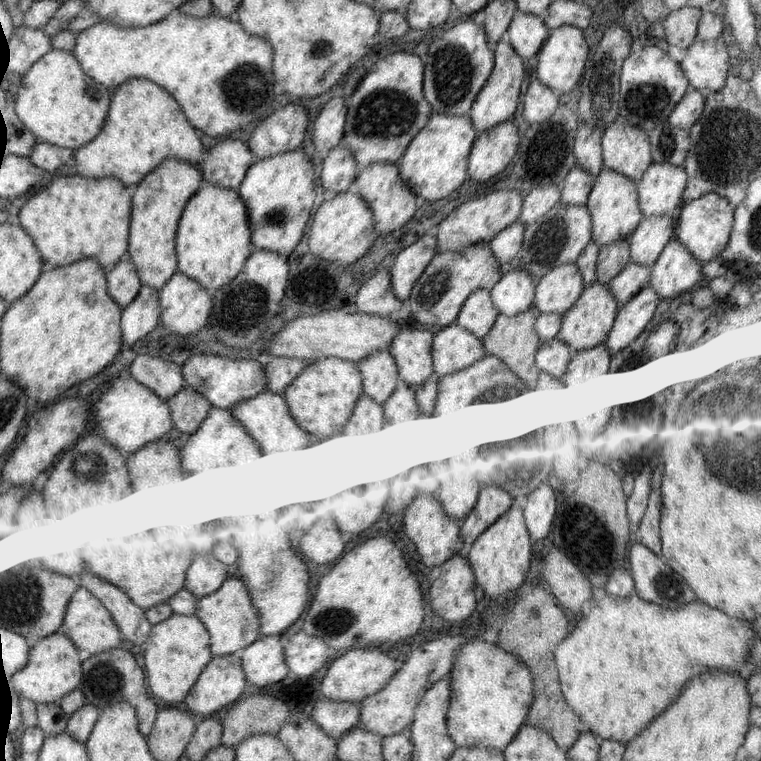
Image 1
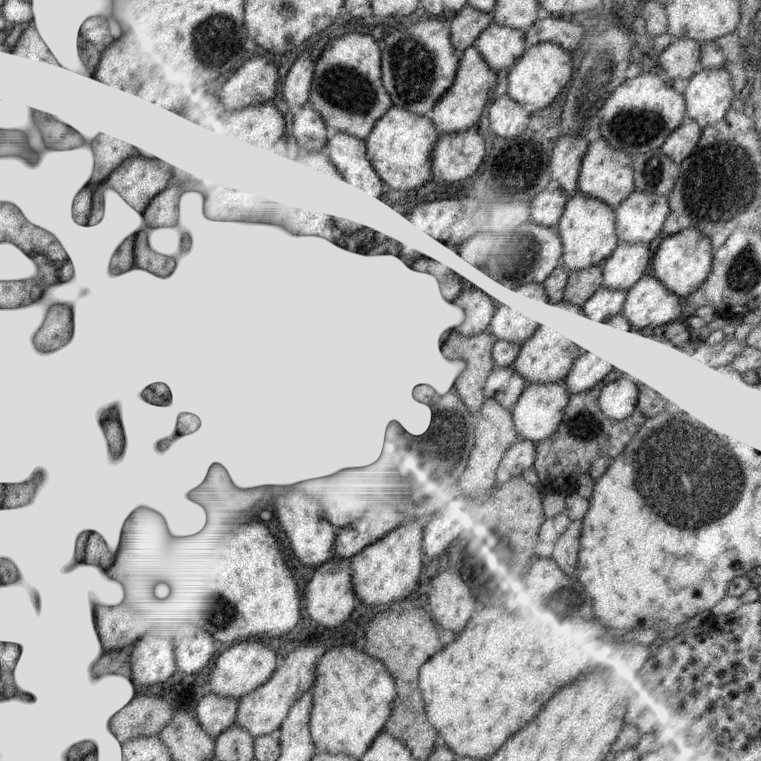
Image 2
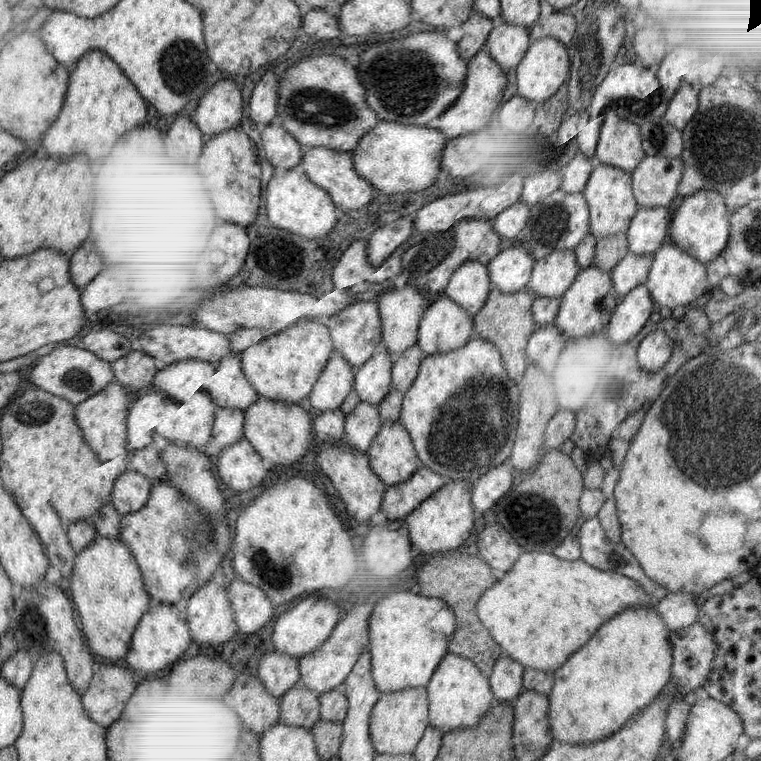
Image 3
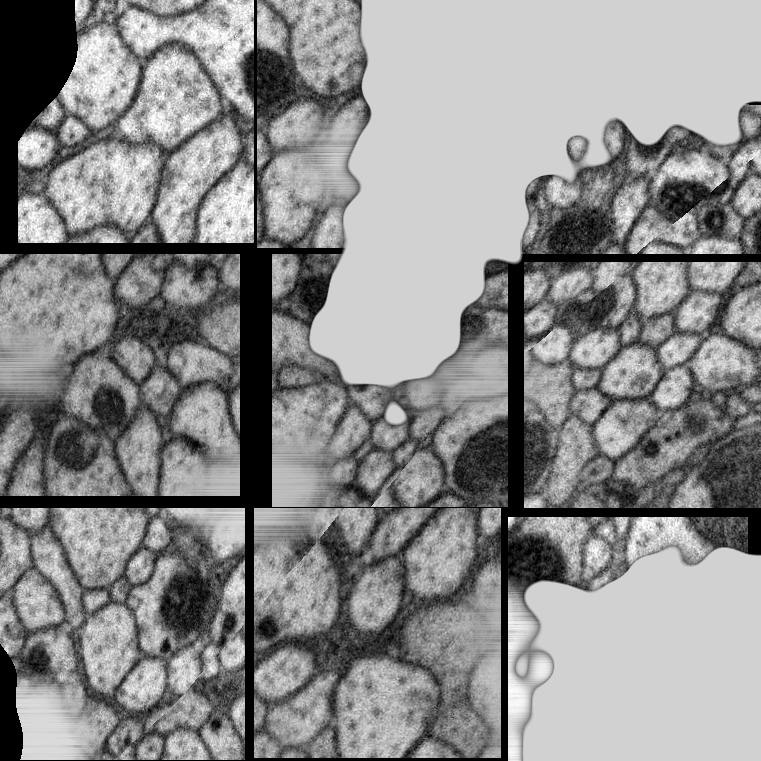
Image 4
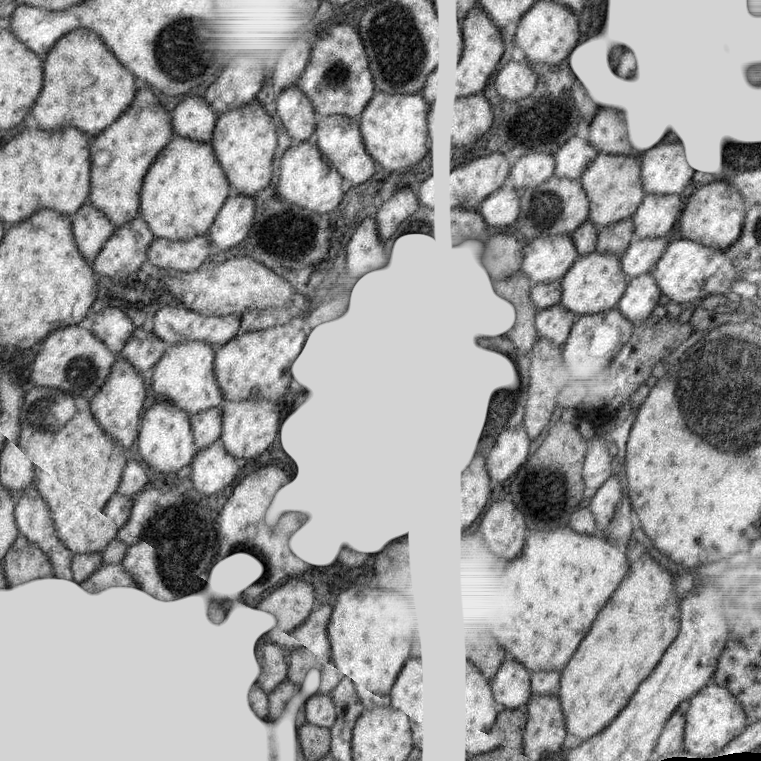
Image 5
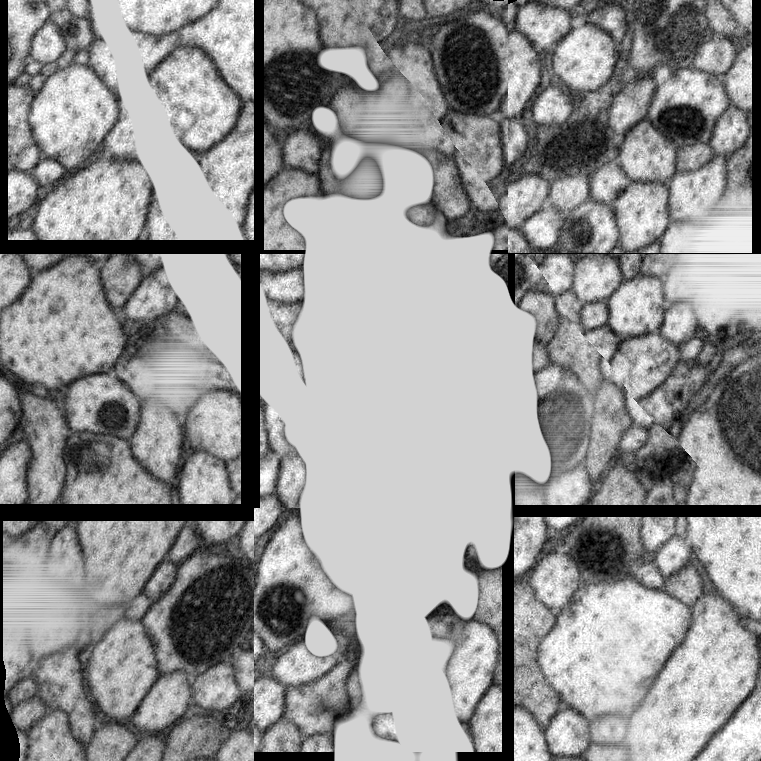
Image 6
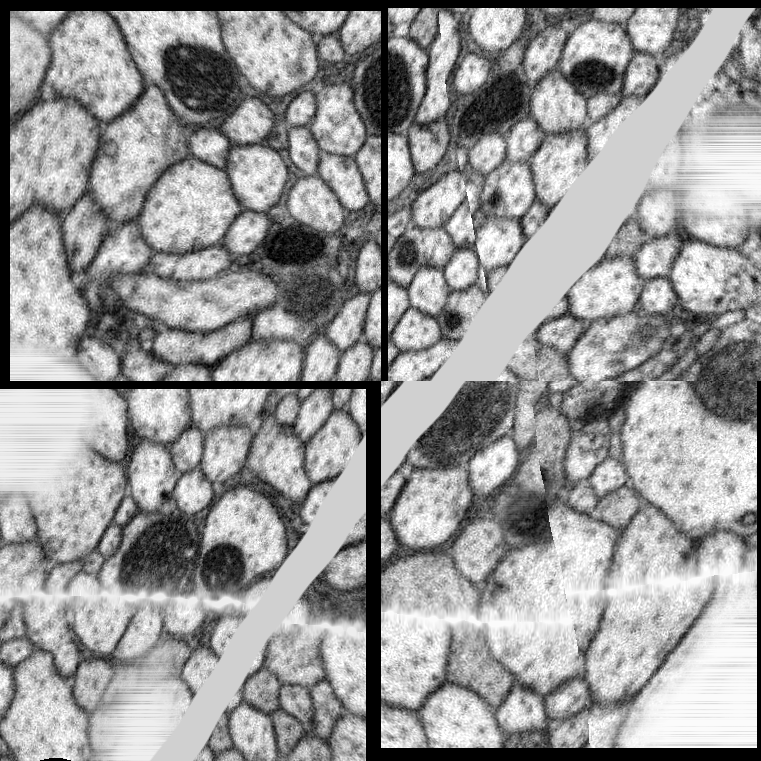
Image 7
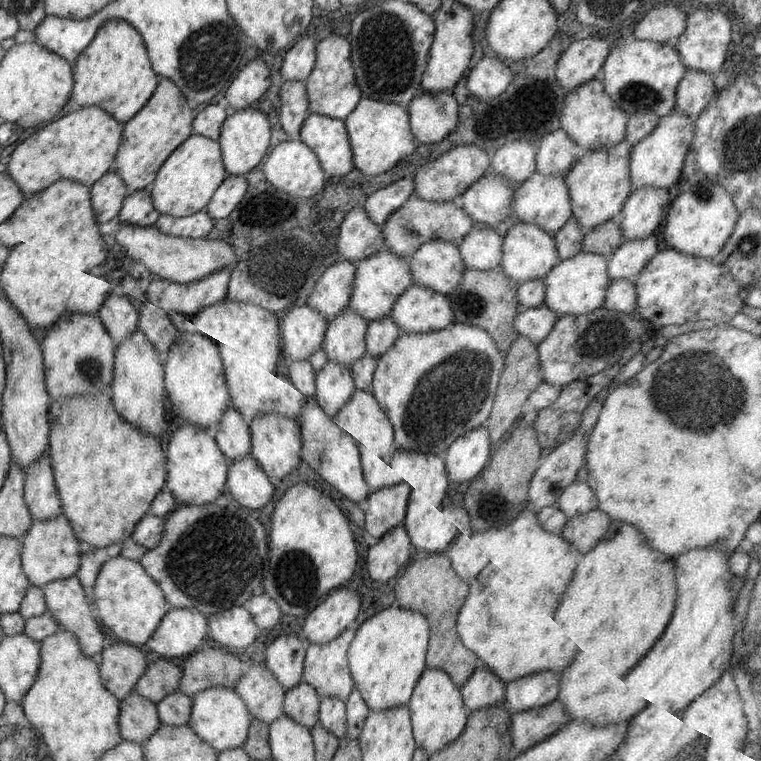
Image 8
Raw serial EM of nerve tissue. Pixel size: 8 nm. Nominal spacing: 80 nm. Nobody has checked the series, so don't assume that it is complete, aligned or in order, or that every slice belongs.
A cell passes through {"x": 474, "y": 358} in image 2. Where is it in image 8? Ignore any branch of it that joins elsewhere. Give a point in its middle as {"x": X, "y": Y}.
{"x": 486, "y": 301}

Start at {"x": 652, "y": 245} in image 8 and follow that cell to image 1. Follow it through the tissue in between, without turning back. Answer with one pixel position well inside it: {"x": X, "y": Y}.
{"x": 632, "y": 278}

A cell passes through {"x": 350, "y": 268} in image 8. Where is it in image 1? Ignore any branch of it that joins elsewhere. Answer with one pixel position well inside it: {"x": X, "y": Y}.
{"x": 379, "y": 372}

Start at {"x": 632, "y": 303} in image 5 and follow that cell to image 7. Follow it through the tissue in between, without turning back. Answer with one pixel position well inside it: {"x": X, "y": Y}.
{"x": 658, "y": 298}

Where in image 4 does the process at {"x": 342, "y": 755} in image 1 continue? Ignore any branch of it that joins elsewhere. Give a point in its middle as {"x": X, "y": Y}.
{"x": 262, "y": 752}

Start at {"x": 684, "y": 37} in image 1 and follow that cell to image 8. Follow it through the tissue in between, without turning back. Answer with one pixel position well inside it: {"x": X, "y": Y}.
{"x": 663, "y": 25}

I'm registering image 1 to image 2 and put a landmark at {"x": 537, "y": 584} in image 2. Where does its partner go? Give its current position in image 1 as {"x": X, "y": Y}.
{"x": 640, "y": 566}

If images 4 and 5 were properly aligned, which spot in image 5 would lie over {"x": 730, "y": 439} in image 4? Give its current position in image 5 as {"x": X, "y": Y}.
{"x": 699, "y": 347}

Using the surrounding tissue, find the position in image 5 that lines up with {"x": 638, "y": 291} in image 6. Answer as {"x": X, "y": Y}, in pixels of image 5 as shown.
{"x": 597, "y": 263}

